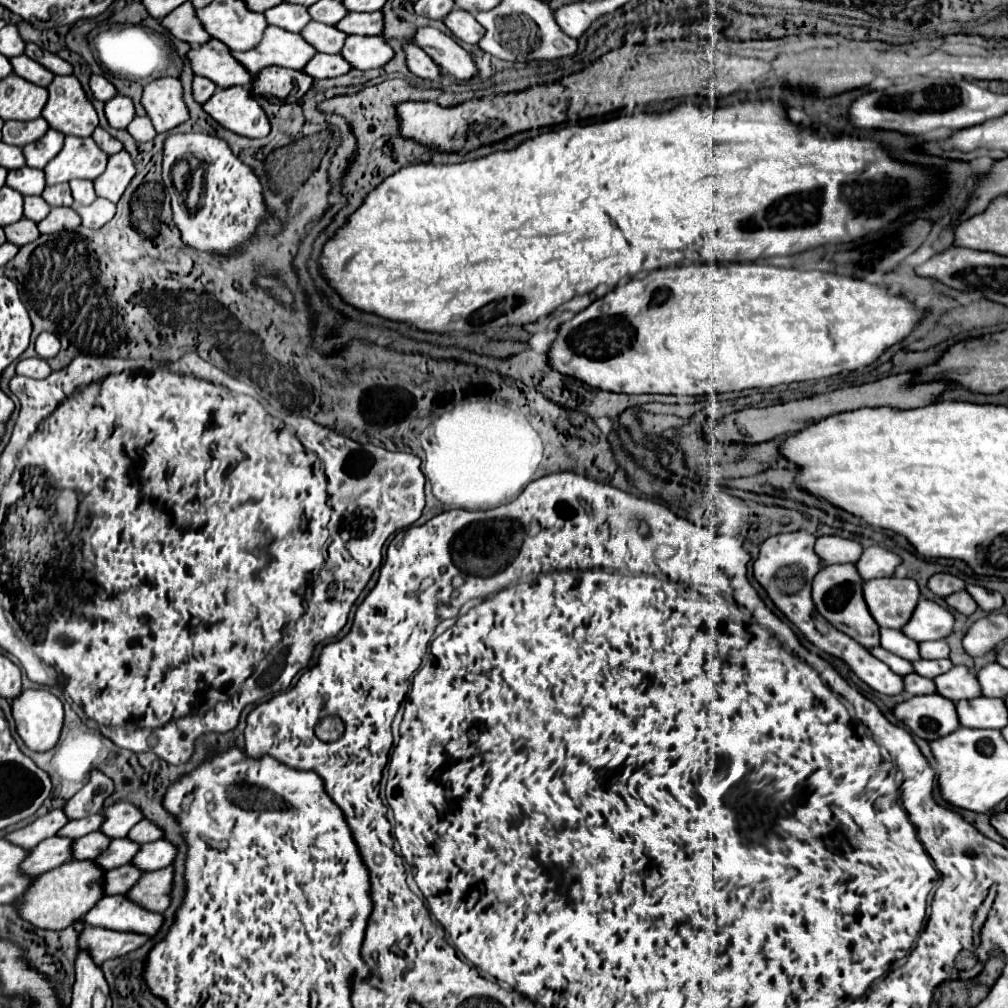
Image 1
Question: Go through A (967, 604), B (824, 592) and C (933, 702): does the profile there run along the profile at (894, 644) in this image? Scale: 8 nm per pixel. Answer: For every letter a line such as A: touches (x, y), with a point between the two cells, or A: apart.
A: apart
B: touches (879, 636)
C: apart

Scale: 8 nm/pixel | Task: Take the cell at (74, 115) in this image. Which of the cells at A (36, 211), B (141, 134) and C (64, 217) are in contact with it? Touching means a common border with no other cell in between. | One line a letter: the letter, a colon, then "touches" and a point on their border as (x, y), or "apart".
A: apart
B: apart
C: apart

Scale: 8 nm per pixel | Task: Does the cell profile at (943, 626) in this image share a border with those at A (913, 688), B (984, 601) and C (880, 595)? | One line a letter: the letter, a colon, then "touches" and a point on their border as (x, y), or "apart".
A: apart
B: apart
C: touches (912, 613)

